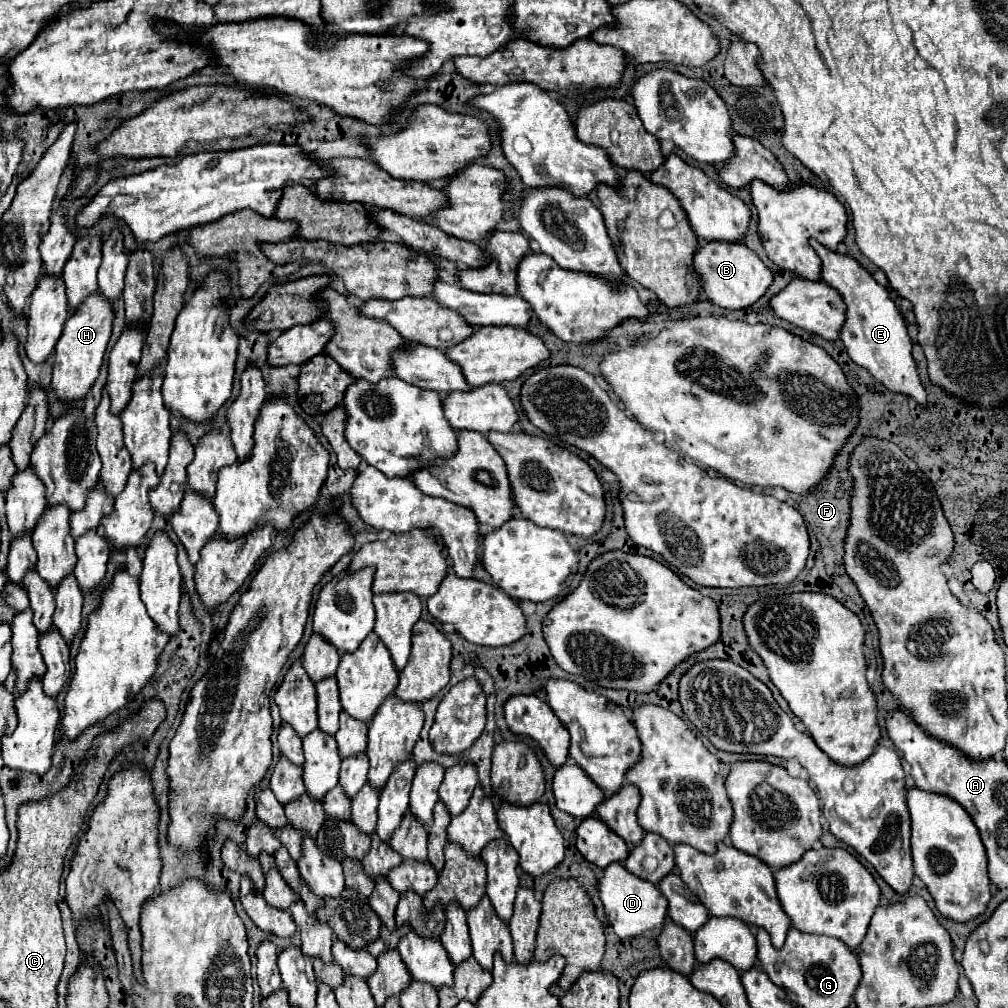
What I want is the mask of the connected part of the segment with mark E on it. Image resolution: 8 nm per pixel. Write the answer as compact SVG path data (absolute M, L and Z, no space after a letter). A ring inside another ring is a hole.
M811 241L811 247L821 259L821 279L837 289L845 301L845 323L839 339L843 341L851 361L867 369L889 391L913 397L917 403L927 405L927 393L919 381L915 361L911 357L911 339L907 335L905 319L897 305L889 297L887 287L879 285L853 257L825 249L819 241Z

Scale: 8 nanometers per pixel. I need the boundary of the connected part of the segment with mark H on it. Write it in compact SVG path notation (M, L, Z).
M99 293L87 297L83 305L77 309L77 313L71 313L71 317L67 319L63 335L55 345L55 363L51 379L51 389L63 403L73 405L75 401L85 399L85 395L97 381L105 347L111 337L111 323L113 323L113 307Z

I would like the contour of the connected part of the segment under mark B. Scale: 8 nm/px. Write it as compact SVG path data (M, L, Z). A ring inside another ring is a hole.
M727 241L699 243L693 255L693 269L699 275L701 289L705 291L707 299L725 309L745 309L753 305L773 281L771 269L767 269L763 261L743 243L727 243Z

